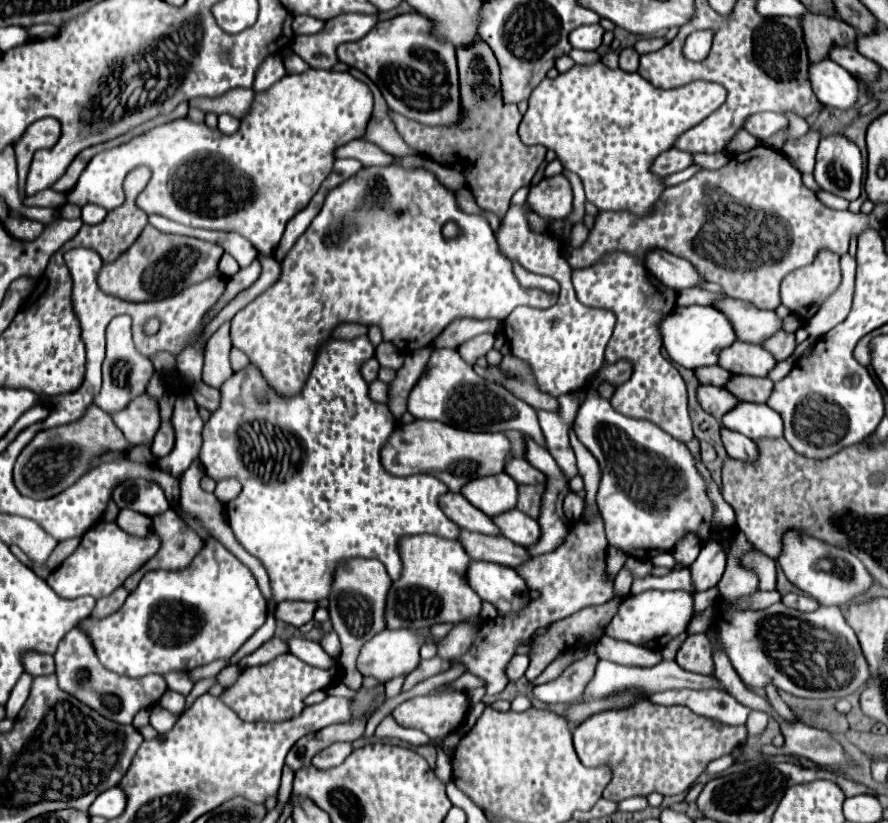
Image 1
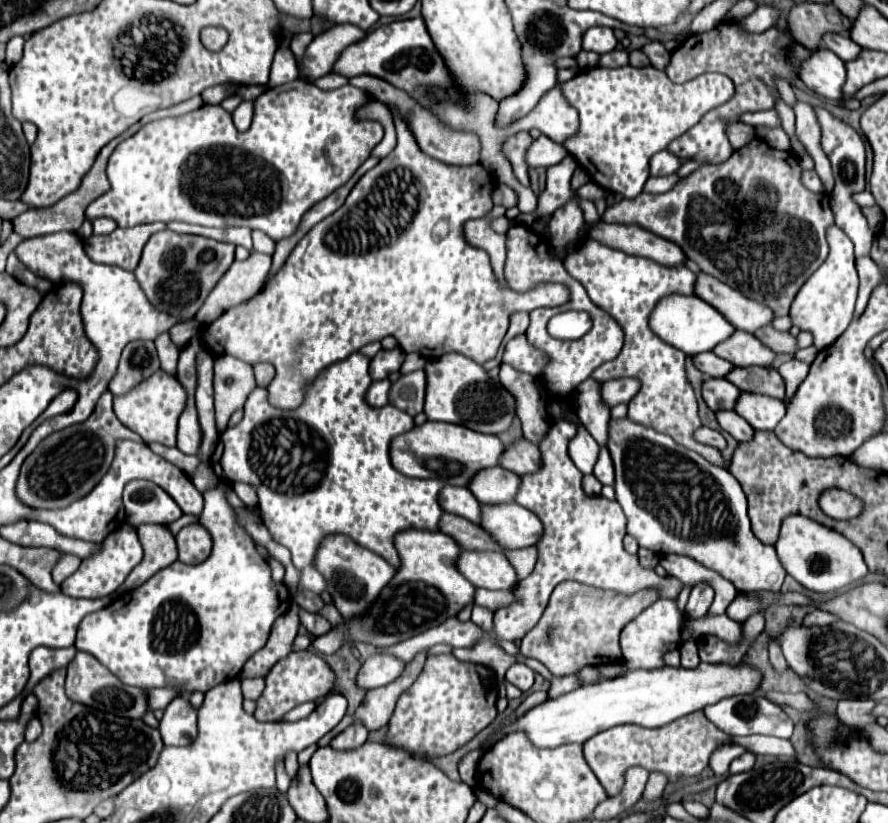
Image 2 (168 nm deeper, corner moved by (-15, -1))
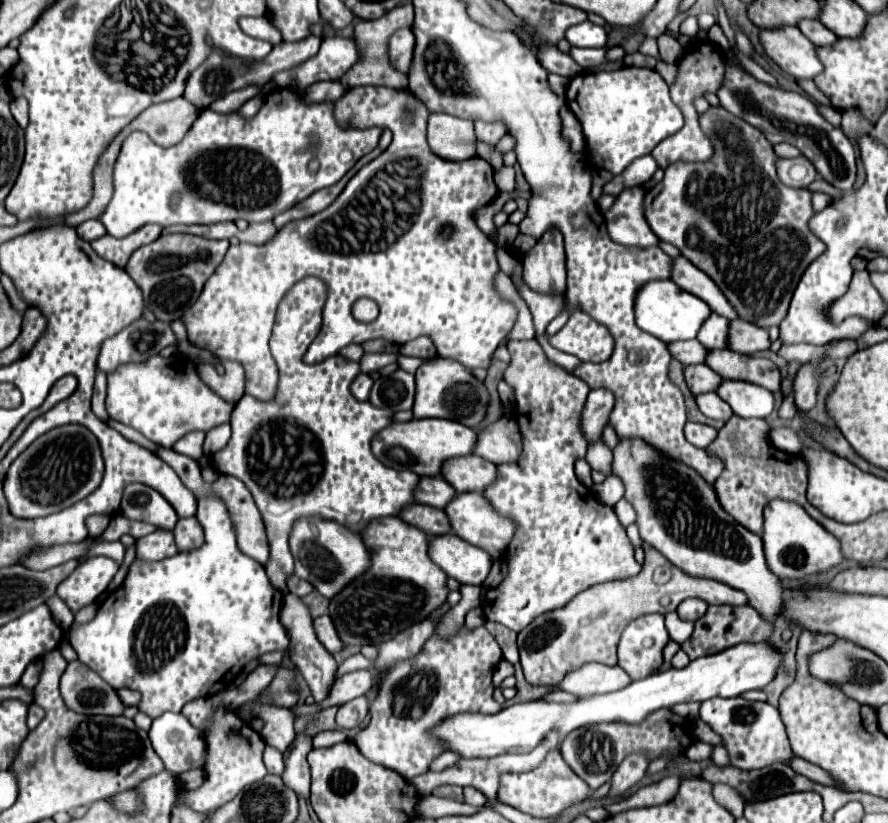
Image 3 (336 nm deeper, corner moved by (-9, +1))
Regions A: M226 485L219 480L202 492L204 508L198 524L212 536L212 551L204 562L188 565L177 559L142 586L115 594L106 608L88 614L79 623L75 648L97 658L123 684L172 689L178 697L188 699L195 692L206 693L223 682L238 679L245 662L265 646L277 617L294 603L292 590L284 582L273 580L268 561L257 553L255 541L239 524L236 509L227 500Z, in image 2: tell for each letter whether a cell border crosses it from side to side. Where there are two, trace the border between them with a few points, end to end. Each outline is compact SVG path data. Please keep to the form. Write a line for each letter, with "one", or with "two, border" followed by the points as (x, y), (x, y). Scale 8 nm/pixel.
A: one

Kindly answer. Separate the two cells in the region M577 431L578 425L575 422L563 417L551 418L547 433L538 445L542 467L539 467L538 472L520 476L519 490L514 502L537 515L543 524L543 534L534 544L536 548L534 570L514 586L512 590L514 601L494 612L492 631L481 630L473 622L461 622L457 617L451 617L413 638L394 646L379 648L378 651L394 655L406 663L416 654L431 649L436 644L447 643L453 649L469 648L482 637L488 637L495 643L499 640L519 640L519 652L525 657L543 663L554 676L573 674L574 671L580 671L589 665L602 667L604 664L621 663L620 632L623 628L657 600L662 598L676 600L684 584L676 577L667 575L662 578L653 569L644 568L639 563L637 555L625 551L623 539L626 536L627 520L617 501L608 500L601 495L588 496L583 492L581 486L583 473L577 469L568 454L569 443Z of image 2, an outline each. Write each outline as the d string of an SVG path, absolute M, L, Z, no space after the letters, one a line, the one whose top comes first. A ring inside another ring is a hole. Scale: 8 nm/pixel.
M563 417L551 418L547 433L538 445L542 467L539 467L538 472L520 476L519 490L514 502L537 515L543 524L543 534L534 544L534 570L514 586L514 601L494 612L492 631L481 630L473 622L461 622L457 617L451 617L413 638L394 646L379 648L378 651L394 655L406 663L416 654L440 643L447 643L455 649L469 648L482 637L488 637L495 643L499 640L518 641L537 625L548 606L553 589L565 581L600 587L602 590L616 590L616 593L625 595L654 588L660 599L676 600L684 586L679 579L668 575L662 578L653 569L644 568L637 555L625 551L623 539L626 536L627 520L620 504L601 495L588 496L583 492L583 473L577 469L568 454L569 443L577 431L578 425L575 422Z
M575 581L560 582L553 589L542 618L519 640L519 652L543 663L554 676L573 674L589 665L621 663L620 632L657 600L660 595L654 588L625 595Z

